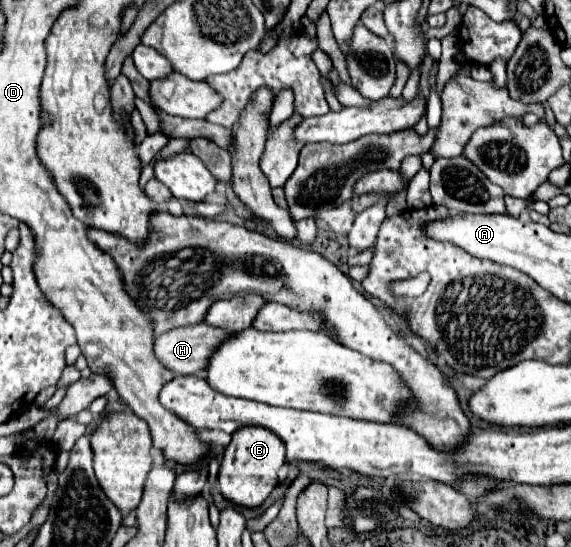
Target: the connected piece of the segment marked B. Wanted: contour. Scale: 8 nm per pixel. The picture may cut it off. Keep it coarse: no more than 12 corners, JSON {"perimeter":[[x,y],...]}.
{"perimeter":[[267,428],[233,432],[219,490],[257,508],[279,482],[285,448]]}

